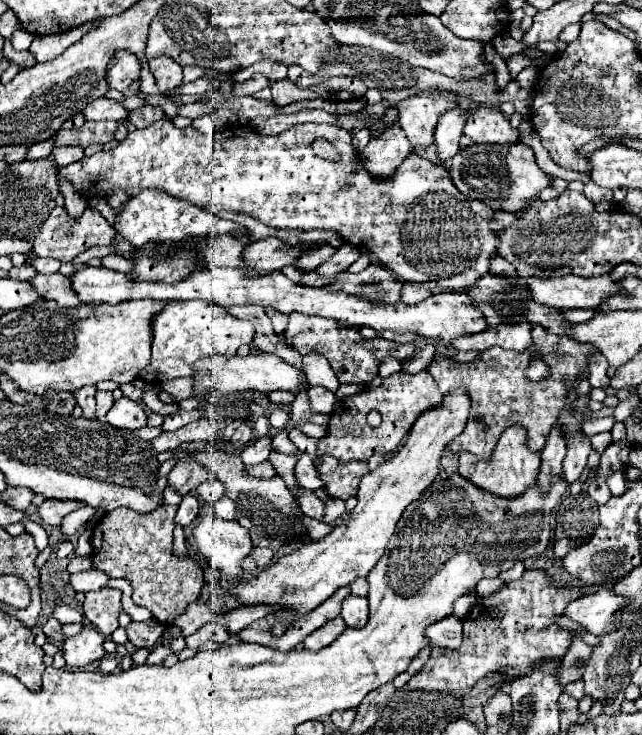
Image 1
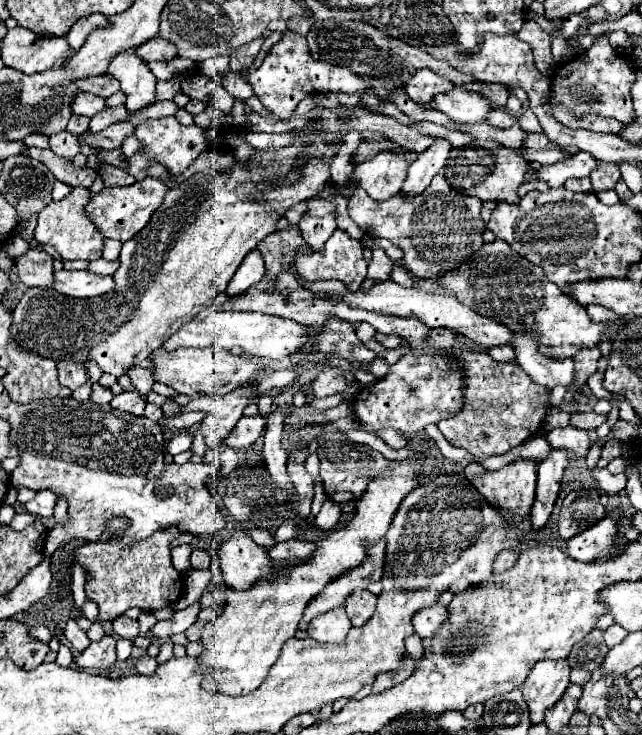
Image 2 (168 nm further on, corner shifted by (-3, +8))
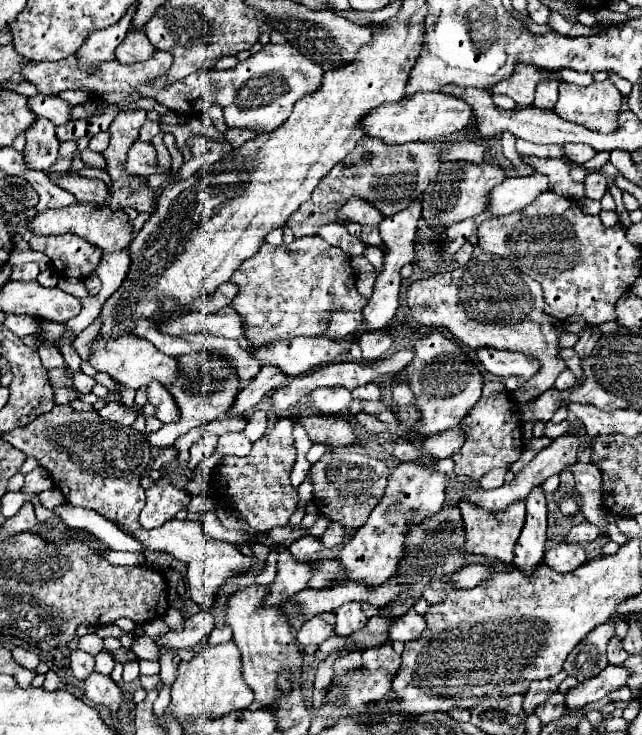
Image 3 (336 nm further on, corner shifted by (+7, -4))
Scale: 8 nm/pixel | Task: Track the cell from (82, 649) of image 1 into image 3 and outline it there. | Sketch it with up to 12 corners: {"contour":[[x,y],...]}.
{"contour":[[100,672],[84,680],[84,694],[112,712],[122,700],[116,682]]}

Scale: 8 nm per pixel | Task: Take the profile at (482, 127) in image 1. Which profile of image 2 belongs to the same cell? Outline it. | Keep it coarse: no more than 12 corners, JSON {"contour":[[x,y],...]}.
{"contour":[[460,86],[434,96],[432,108],[460,124],[484,122],[490,102]]}

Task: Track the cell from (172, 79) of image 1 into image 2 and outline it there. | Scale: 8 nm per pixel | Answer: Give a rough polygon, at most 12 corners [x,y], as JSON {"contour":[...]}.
{"contour":[[162,36],[140,44],[144,62],[176,58],[176,46]]}

